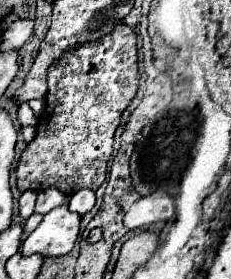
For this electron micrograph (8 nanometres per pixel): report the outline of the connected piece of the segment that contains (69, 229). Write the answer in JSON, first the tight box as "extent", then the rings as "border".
{"extent":[22,205,80,257],"border":[[[66,205],[52,209],[44,215],[42,223],[22,243],[22,257],[34,253],[42,257],[58,257],[70,253],[80,233],[80,215],[68,211]]]}

